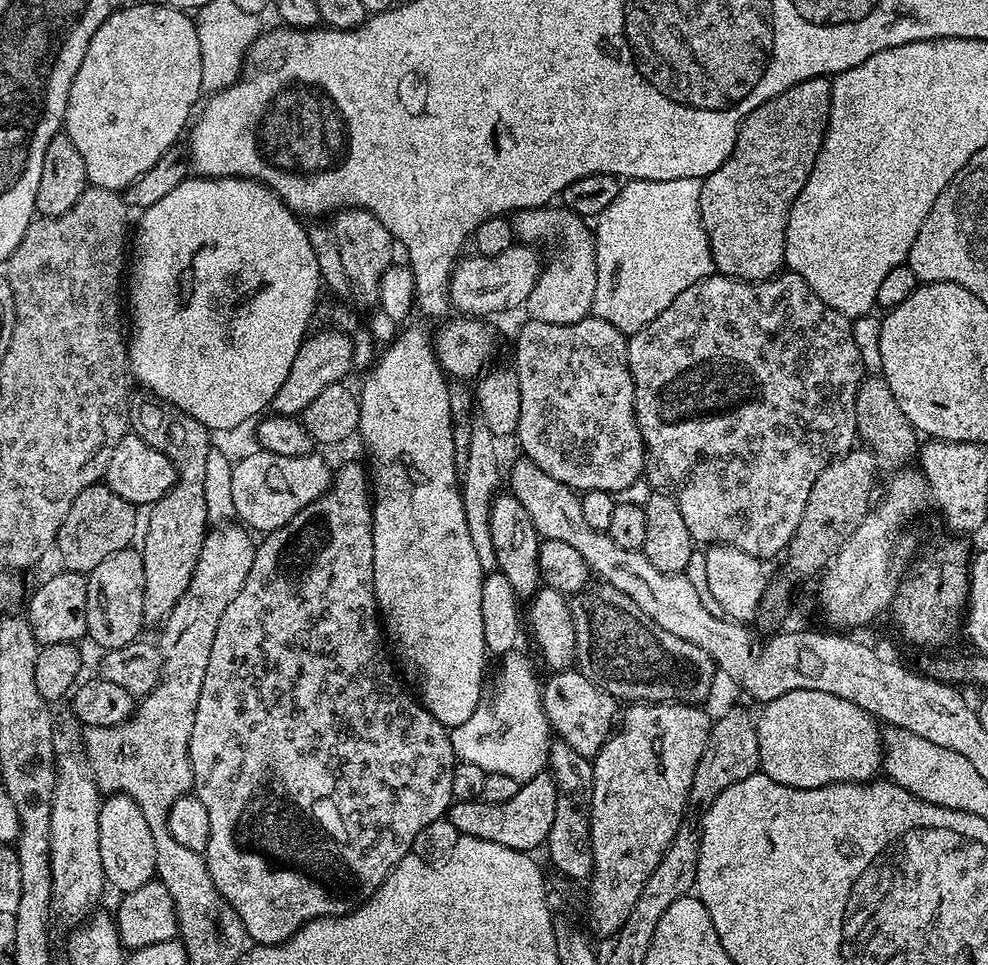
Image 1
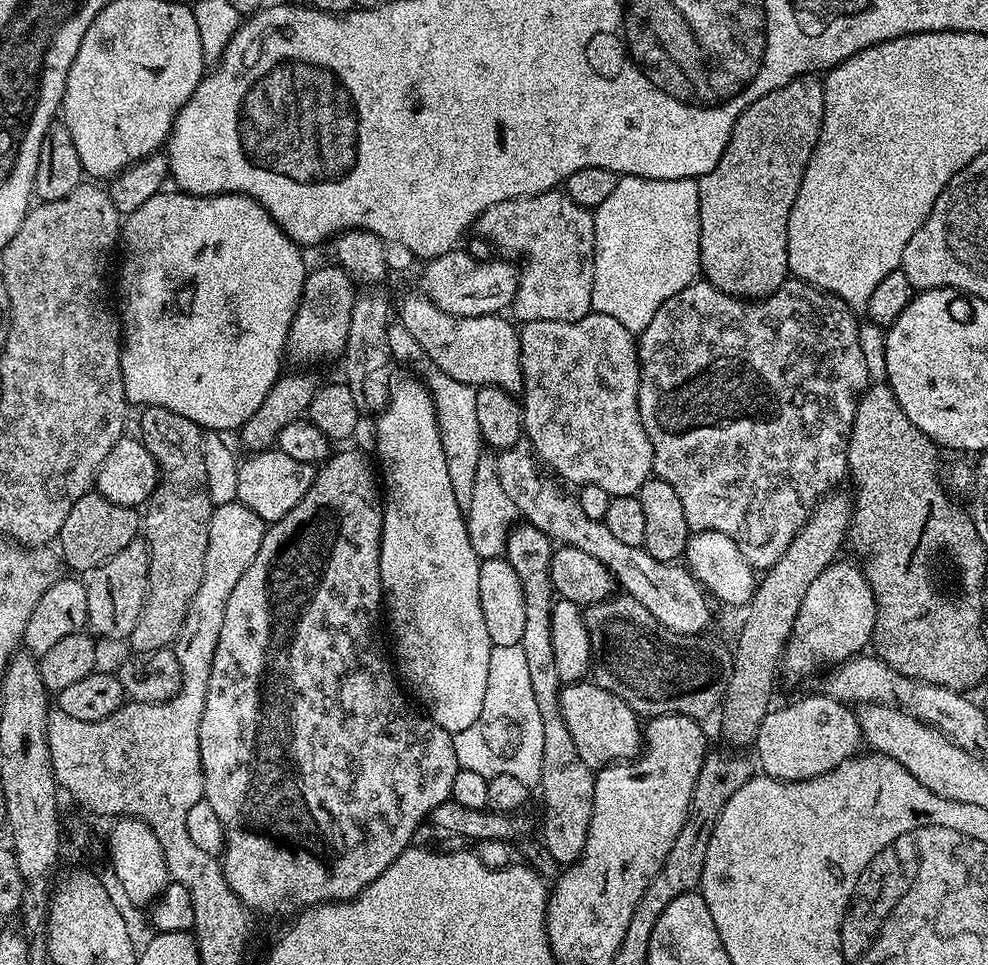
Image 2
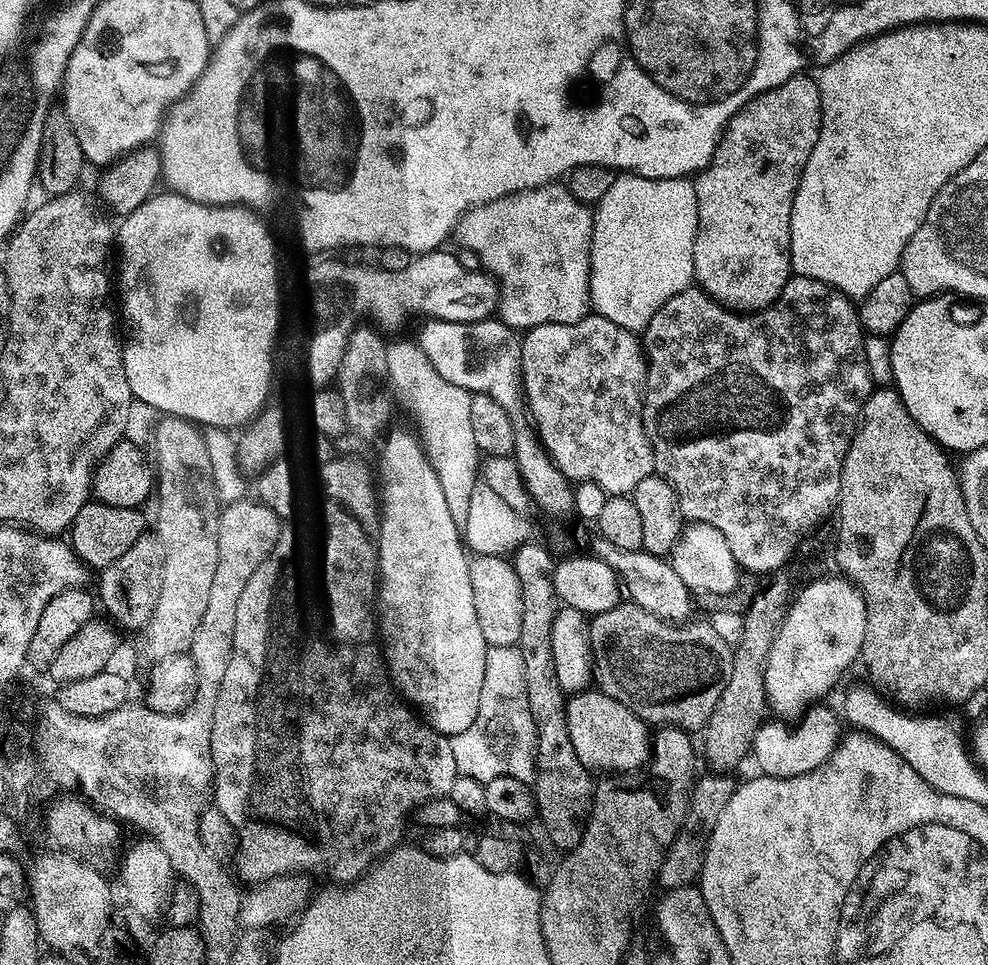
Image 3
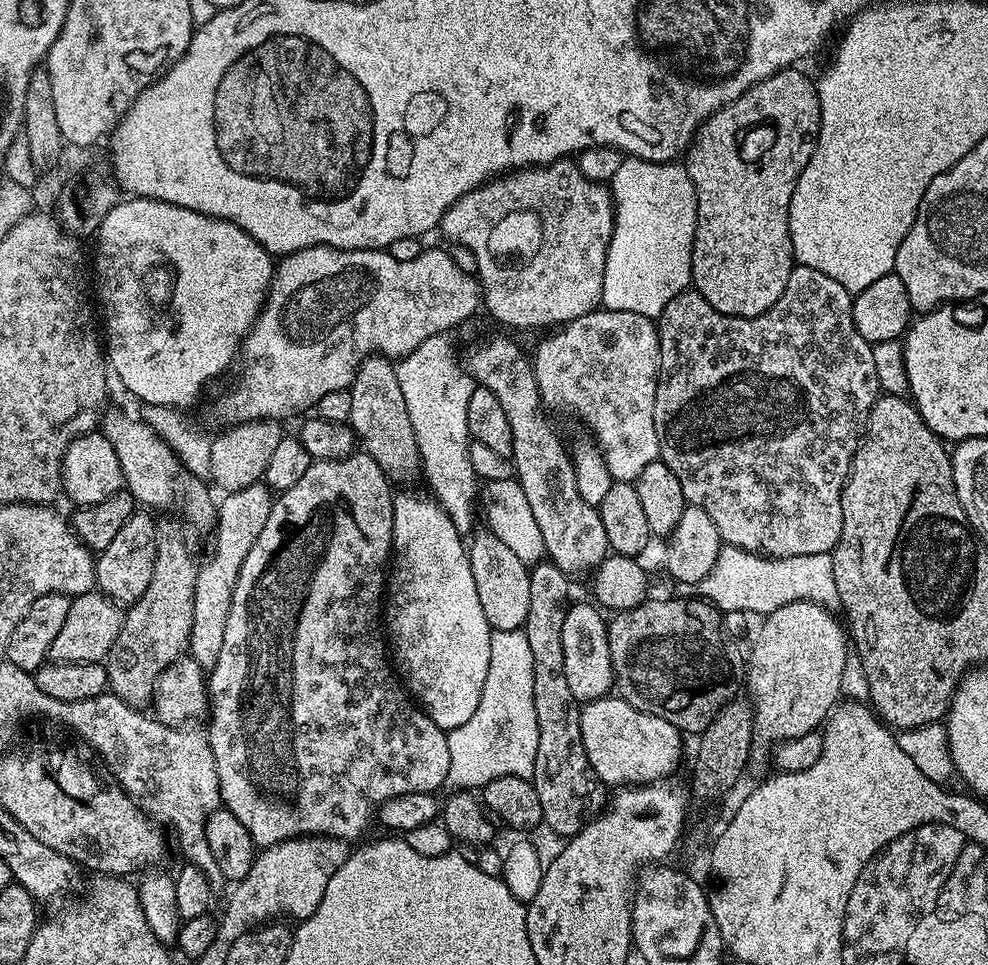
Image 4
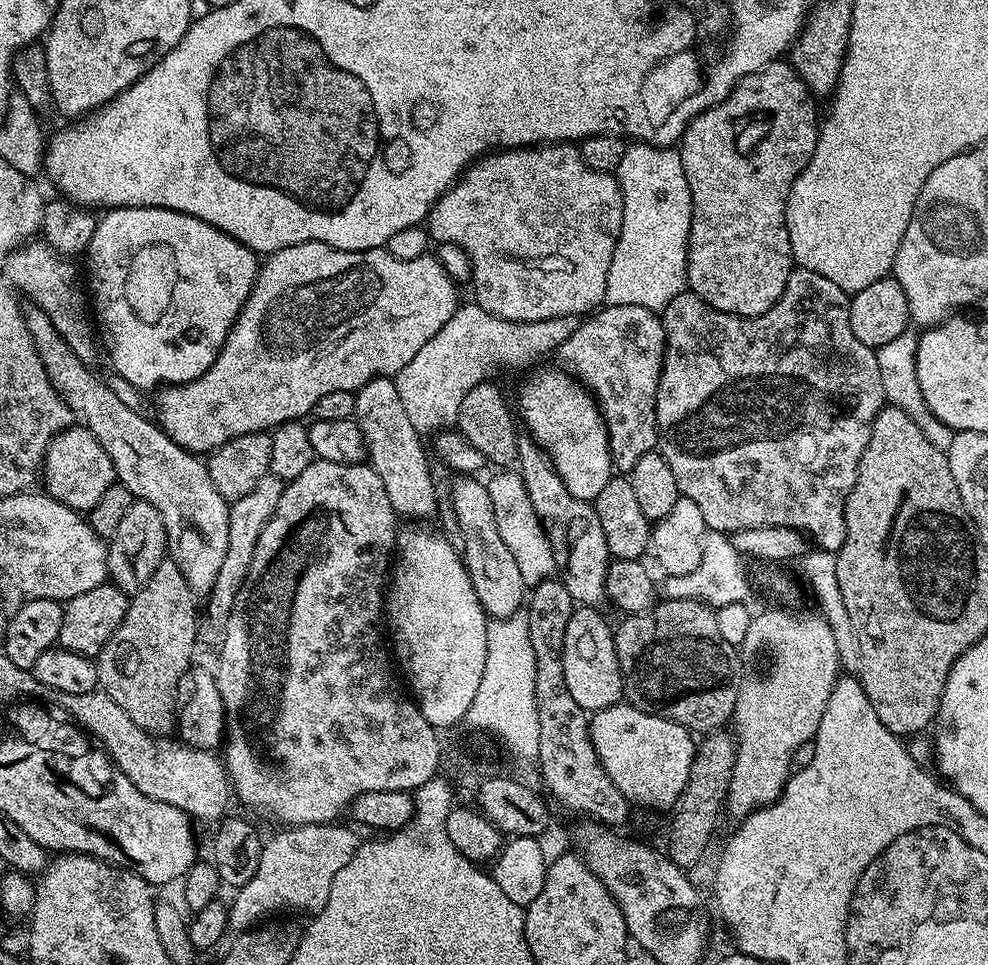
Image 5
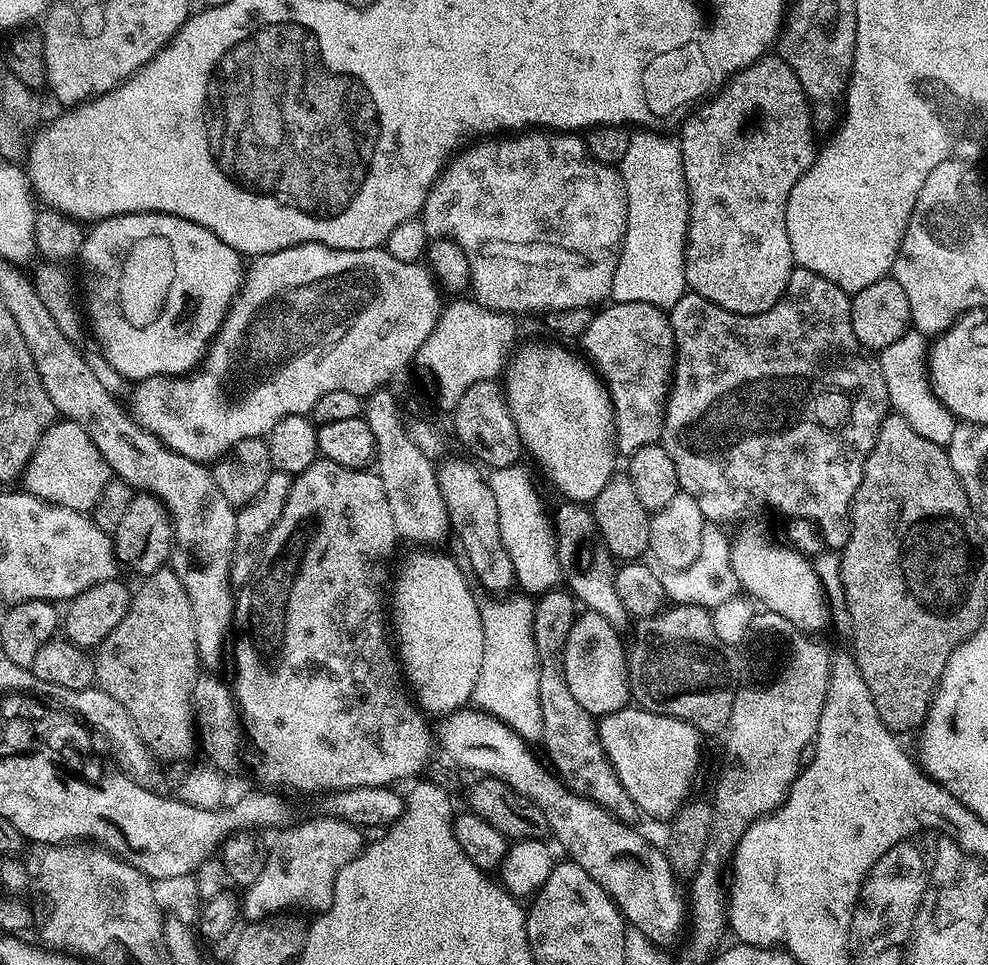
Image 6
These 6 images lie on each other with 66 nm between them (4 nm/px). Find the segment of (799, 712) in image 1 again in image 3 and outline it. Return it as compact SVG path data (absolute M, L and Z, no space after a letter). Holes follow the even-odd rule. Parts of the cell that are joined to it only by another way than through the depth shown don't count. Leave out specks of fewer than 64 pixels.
M813 706L809 708L808 711L805 712L803 716L799 717L799 719L797 719L795 723L793 723L796 724L793 726L793 728L787 728L787 726L784 725L787 723L784 722L776 722L780 724L771 724L771 722L765 722L761 724L760 729L756 732L756 737L754 738L754 742L752 743L751 755L754 757L754 760L756 756L756 764L758 767L760 767L757 769L759 769L759 771L763 773L763 775L771 778L773 781L780 780L780 782L787 782L790 778L794 778L798 774L806 774L810 770L814 770L818 766L822 766L824 763L826 763L827 760L829 760L832 757L832 751L836 749L836 745L839 744L842 739L842 731L840 732L841 721L838 719L838 716L837 716L838 721L836 721L836 716L834 713L831 712L830 709L820 708L820 707L824 707L824 706Z

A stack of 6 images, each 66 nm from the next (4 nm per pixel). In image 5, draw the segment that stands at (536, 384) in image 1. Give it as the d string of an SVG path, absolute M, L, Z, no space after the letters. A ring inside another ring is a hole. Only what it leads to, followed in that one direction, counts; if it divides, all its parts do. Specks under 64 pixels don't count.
M617 304L593 311L558 350L563 367L583 381L600 405L617 473L631 473L634 462L657 447L656 395L665 355L663 319L646 306Z

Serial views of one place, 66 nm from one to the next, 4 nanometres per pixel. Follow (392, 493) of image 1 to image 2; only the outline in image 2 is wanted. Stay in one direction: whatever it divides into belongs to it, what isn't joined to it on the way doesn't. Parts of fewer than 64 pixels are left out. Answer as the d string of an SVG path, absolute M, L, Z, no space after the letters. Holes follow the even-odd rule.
M412 380L406 381L405 384L399 385L397 383L391 389L387 404L375 417L375 420L377 419L376 452L380 455L378 472L382 477L382 507L384 509L384 521L382 522L382 534L380 535L380 591L382 593L382 604L386 609L386 620L388 616L388 628L392 631L392 648L396 651L394 668L402 681L403 687L413 697L416 695L424 703L425 709L423 708L423 711L427 713L436 727L455 734L474 726L474 722L478 722L478 714L482 714L482 698L486 696L486 674L490 670L490 654L494 645L490 634L486 634L486 624L482 618L482 608L478 602L480 560L474 554L474 550L468 541L466 518L462 513L461 505L457 503L452 493L450 476L446 474L446 460L440 442L440 427L436 425L437 417L438 413L431 391L427 387L418 387Z

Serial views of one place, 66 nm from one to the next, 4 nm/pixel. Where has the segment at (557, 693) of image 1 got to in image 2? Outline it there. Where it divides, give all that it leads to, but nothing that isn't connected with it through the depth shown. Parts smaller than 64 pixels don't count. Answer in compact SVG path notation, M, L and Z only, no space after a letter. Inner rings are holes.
M595 682L565 684L560 690L560 713L574 738L578 758L586 766L599 770L605 764L635 760L642 747L642 724L638 713L622 698L602 690ZM637 720L637 721L636 721Z

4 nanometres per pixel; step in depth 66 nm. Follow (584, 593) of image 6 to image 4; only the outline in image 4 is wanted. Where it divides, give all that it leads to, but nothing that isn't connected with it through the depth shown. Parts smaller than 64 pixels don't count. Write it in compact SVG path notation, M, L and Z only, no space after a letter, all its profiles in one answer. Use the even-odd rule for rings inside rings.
M492 336L489 340L480 340L468 352L466 371L479 387L490 390L494 398L506 413L510 422L512 435L511 461L514 478L522 486L522 494L526 494L526 502L530 502L530 510L534 513L534 522L538 522L538 531L542 534L542 542L547 559L558 566L569 578L580 576L583 572L591 573L610 554L606 529L602 527L599 507L587 504L576 489L576 470L573 459L564 453L564 446L556 437L554 429L548 425L545 409L540 403L540 391L536 375L532 369L532 361L520 350L508 336Z

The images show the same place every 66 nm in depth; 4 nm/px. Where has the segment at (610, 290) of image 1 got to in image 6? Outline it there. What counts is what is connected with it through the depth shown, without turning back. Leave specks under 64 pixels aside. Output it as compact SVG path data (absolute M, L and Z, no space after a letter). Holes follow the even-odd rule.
M636 130L629 135L626 146L626 158L622 158L618 165L618 171L624 189L626 190L626 234L624 235L624 246L620 249L620 261L614 270L614 282L612 283L611 299L617 304L622 302L646 302L655 308L670 310L678 298L682 298L686 291L684 283L684 243L688 240L688 187L684 177L684 167L682 166L682 154L680 153L679 139L667 140L664 136L659 136L656 130Z

